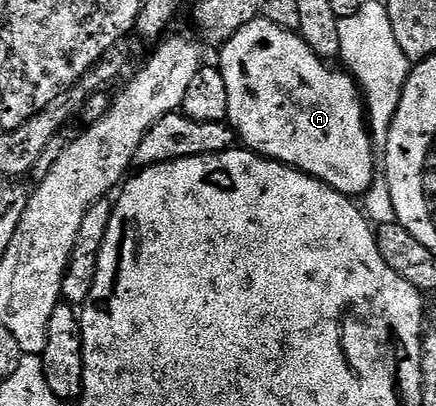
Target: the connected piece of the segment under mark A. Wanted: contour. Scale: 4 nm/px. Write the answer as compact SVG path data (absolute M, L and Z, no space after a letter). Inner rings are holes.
M258 18L252 20L247 26L243 26L230 40L220 49L221 61L219 67L223 74L223 82L227 82L227 110L229 111L228 123L232 124L234 132L237 133L240 143L250 152L256 152L258 156L267 156L270 160L277 160L280 164L289 164L308 176L314 176L323 181L327 186L339 190L343 195L350 198L364 197L369 188L372 187L375 177L379 172L379 156L373 146L373 137L370 135L370 127L367 123L366 103L363 99L362 90L357 81L348 71L336 72L321 57L303 42L303 38L296 31L280 28L271 23L270 20Z

